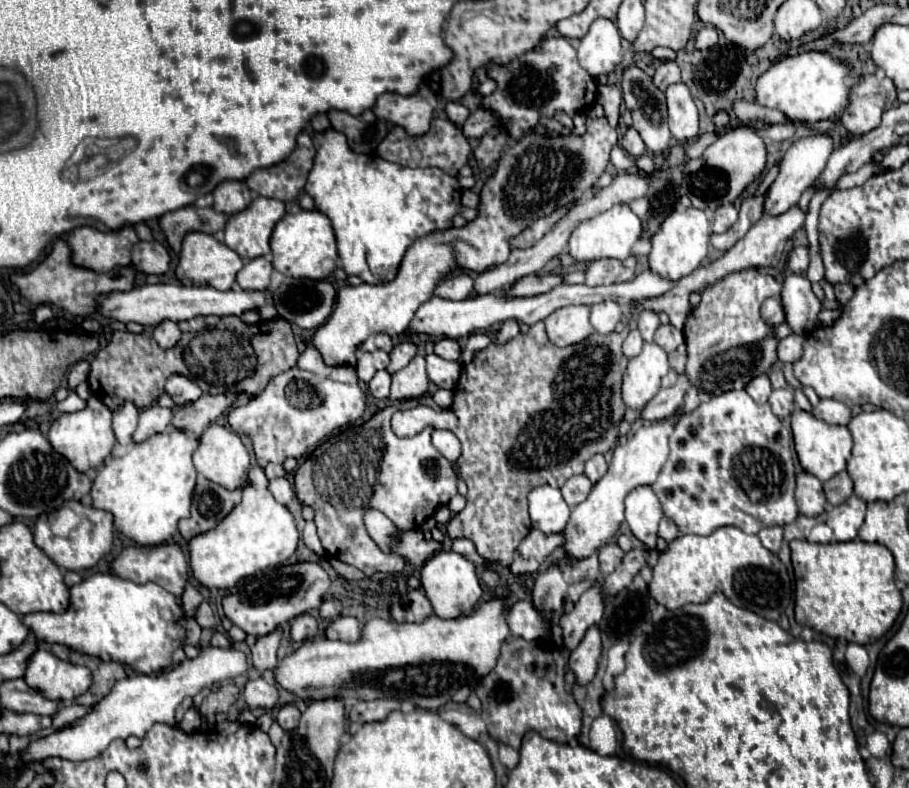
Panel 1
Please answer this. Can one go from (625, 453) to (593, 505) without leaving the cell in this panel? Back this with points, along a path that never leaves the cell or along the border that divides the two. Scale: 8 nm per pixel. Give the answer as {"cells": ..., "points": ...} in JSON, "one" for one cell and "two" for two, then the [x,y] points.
{"cells":"one","points":[[615,479]]}

